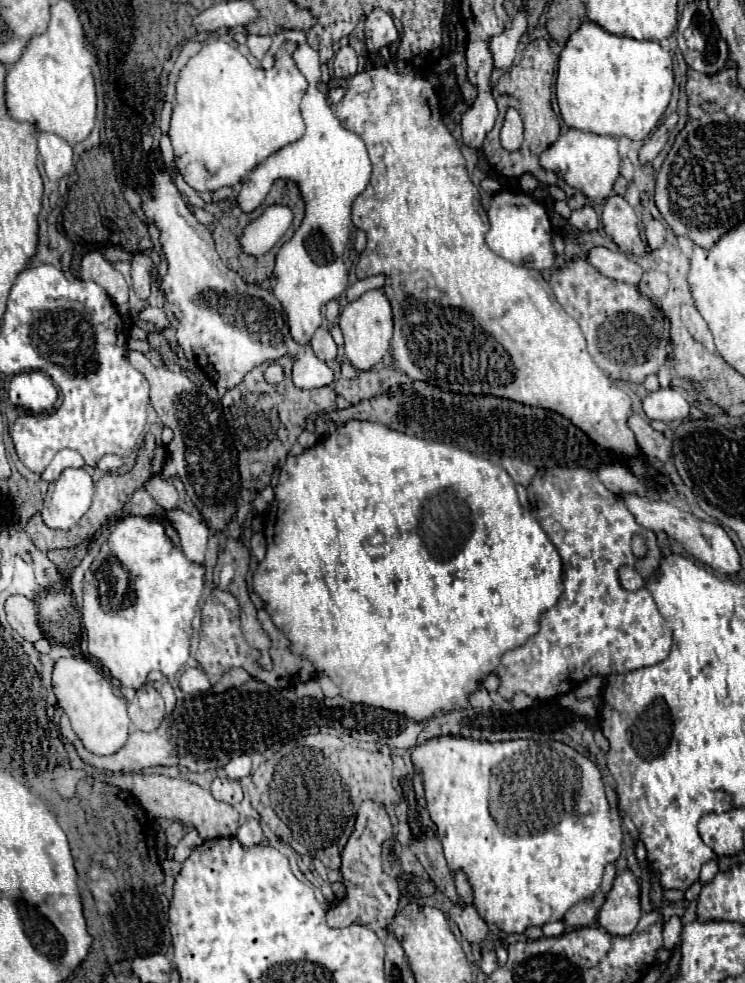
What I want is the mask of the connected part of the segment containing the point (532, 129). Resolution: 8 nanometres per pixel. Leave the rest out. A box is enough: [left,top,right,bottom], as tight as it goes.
[482,39,586,209]

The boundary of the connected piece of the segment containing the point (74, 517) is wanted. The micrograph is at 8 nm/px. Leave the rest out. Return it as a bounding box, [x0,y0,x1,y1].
[42,469,94,529]

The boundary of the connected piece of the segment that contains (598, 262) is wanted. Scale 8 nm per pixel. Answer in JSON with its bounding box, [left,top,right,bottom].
[588,247,642,283]

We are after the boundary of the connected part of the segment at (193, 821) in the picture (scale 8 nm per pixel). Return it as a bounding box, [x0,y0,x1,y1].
[114,773,238,839]

